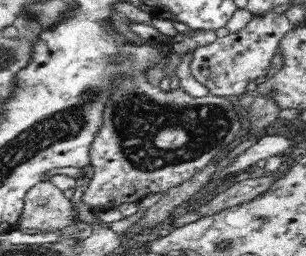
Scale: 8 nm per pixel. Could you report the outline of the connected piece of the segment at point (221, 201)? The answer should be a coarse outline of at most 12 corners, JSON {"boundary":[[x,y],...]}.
{"boundary":[[290,169],[237,181],[196,212],[213,215],[266,192]]}

